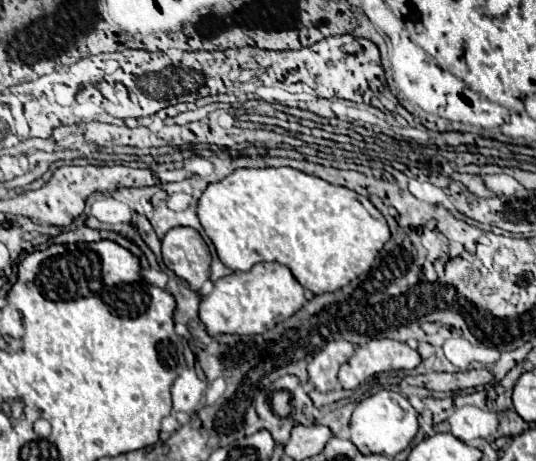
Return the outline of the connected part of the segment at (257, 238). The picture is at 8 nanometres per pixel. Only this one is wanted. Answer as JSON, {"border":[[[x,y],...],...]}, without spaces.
{"border":[[[238,168],[204,190],[198,202],[198,220],[212,240],[218,258],[230,270],[250,270],[258,262],[276,260],[288,266],[300,286],[312,294],[338,290],[352,282],[352,278],[368,272],[380,248],[390,238],[386,218],[366,196],[294,168]]]}

